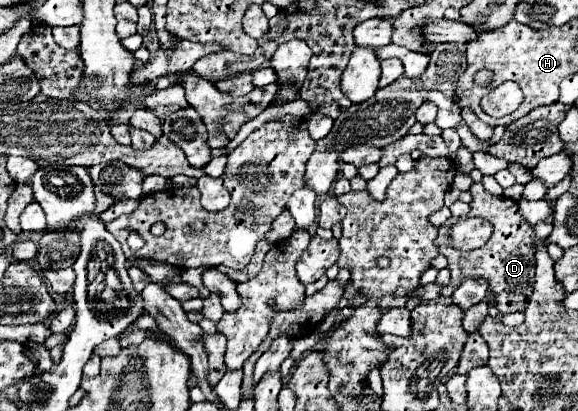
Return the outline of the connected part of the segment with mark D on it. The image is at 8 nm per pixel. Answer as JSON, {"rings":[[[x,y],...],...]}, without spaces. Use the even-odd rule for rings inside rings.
{"rings":[[[475,183],[471,187],[473,201],[470,203],[468,217],[483,217],[493,223],[493,237],[489,243],[485,243],[483,249],[477,251],[459,251],[450,245],[441,245],[441,239],[447,238],[449,225],[439,227],[438,237],[435,245],[439,253],[447,257],[449,265],[447,269],[451,271],[451,283],[449,287],[459,287],[465,279],[483,278],[493,281],[491,291],[495,293],[495,305],[501,315],[523,311],[525,303],[529,301],[529,295],[533,293],[533,283],[535,283],[535,231],[533,227],[523,219],[523,215],[517,209],[517,201],[509,197],[495,197],[483,189],[481,183]]]}

